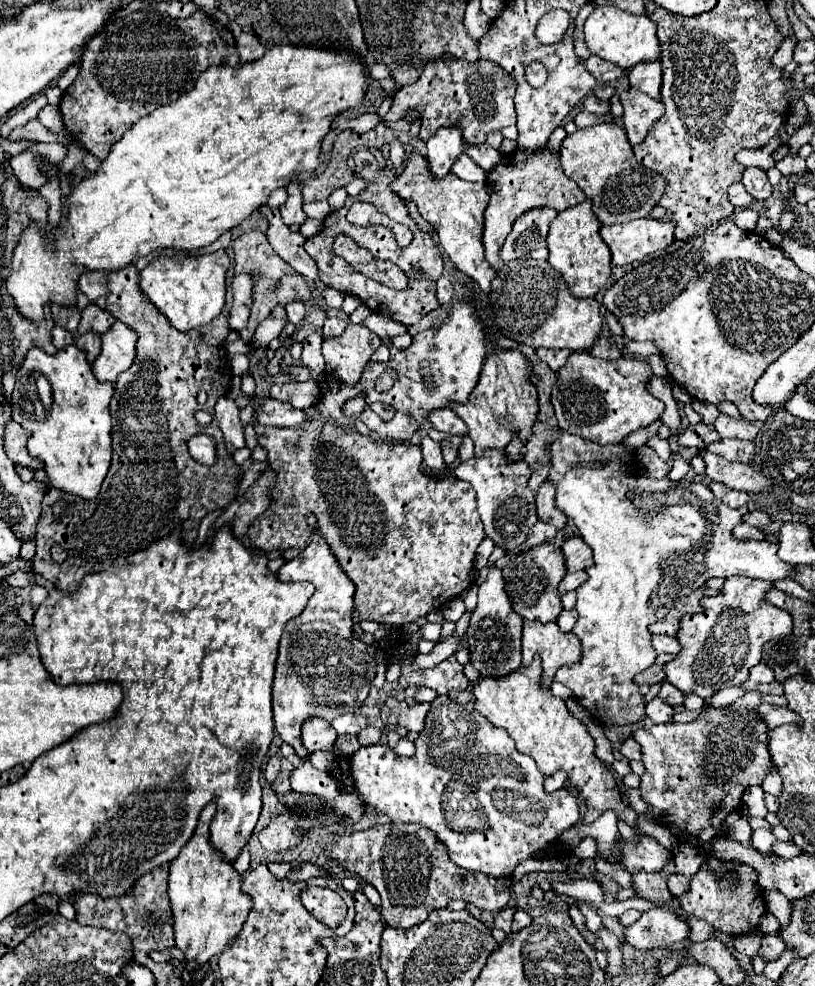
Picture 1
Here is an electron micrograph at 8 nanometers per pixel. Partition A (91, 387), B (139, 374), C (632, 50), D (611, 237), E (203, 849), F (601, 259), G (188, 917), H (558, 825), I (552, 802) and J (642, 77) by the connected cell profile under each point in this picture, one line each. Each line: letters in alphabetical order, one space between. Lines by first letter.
A
B
C
D
E G
F
H I
J

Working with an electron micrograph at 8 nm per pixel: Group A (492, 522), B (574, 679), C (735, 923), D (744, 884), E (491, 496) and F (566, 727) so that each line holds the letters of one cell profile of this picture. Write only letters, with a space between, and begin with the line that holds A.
A E
B
C D
F

